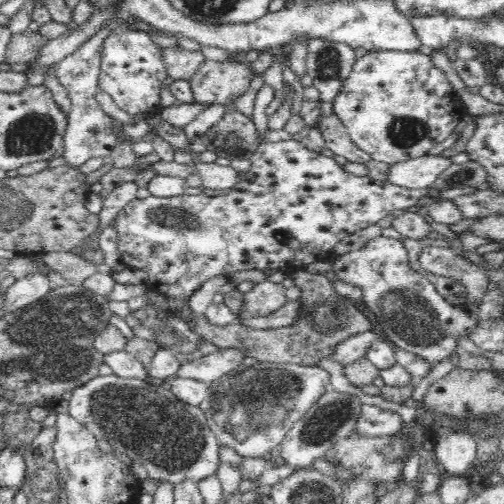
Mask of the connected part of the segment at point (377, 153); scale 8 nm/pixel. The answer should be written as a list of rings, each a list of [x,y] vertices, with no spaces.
[[[368,51],[353,66],[333,102],[333,112],[343,122],[354,144],[372,155],[374,161],[396,164],[428,154],[430,148],[444,142],[463,118],[460,114],[461,98],[446,75],[432,63],[430,55],[419,51]]]

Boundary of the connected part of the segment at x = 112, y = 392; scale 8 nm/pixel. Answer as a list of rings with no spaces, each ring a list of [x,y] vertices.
[[[116,375],[95,376],[73,389],[68,415],[82,423],[98,440],[106,440],[114,450],[126,453],[134,462],[140,462],[155,482],[170,482],[176,486],[185,480],[199,481],[216,475],[221,463],[220,445],[213,429],[209,427],[204,411],[186,404],[174,396],[167,384],[158,386],[150,380],[122,378]]]

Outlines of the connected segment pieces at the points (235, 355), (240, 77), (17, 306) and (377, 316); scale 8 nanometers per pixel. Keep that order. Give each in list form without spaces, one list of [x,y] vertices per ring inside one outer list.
[[[218,349],[208,356],[182,364],[173,378],[196,379],[212,384],[224,375],[228,376],[235,369],[240,369],[240,362],[244,357],[240,349]]]
[[[240,59],[234,61],[204,61],[191,78],[195,102],[226,105],[250,88],[255,72]]]
[[[31,274],[17,279],[7,289],[4,312],[6,314],[12,314],[16,310],[22,310],[26,306],[32,306],[38,300],[43,299],[50,291],[50,283],[46,275]]]
[[[376,238],[366,244],[362,250],[344,254],[334,264],[337,275],[344,282],[363,288],[364,311],[366,311],[378,326],[385,340],[390,340],[398,349],[413,352],[425,358],[430,364],[438,364],[455,351],[459,351],[458,338],[470,334],[478,321],[470,317],[464,307],[451,306],[444,297],[436,291],[436,287],[426,277],[414,271],[409,264],[406,248],[400,240],[394,238]]]

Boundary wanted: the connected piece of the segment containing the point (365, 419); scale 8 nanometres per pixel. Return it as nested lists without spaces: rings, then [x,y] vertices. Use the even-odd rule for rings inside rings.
[[[363,404],[353,432],[366,437],[394,436],[400,433],[400,428],[404,424],[396,412]]]

